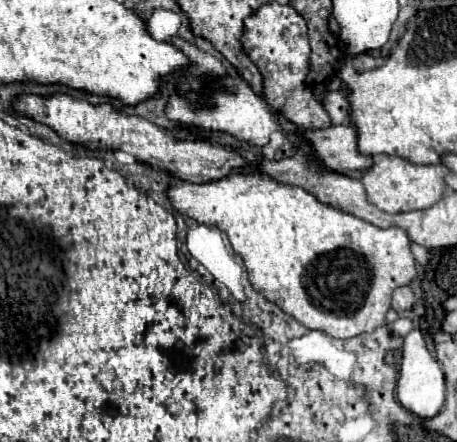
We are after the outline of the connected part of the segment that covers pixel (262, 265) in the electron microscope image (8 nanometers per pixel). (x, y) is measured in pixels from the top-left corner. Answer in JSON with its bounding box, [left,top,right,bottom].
[168,174,416,340]

